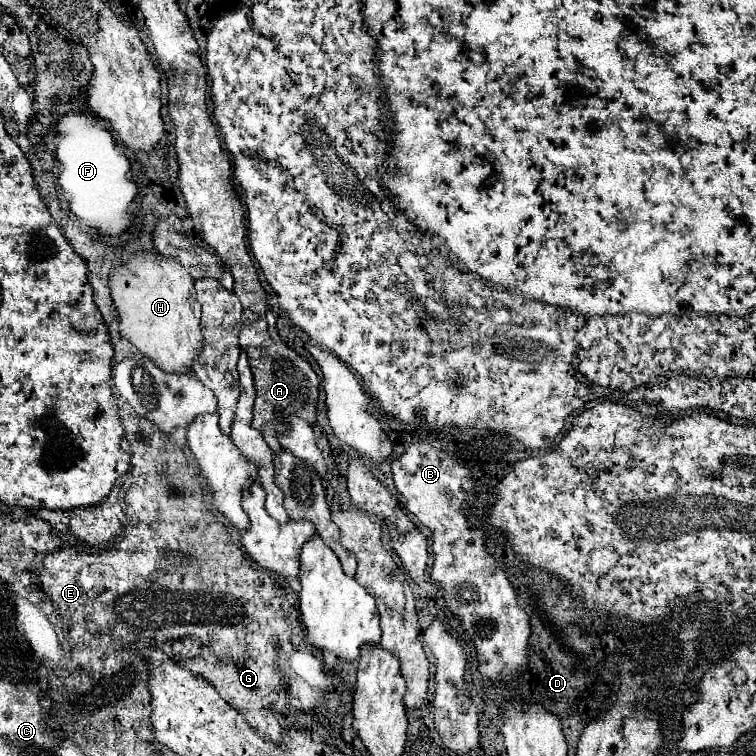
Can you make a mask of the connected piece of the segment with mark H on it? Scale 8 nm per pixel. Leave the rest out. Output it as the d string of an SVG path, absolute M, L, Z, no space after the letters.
M137 252L129 264L123 264L117 270L113 270L111 296L121 316L119 330L123 338L127 338L143 356L155 360L155 364L159 364L159 368L163 368L165 372L191 372L191 364L203 344L203 334L199 326L201 306L195 296L191 274L177 260L155 256L149 252Z

